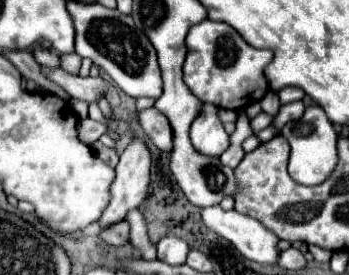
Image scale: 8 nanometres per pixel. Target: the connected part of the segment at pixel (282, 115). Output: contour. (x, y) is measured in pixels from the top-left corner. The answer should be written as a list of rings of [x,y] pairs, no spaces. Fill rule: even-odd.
[[[293,102],[293,104],[285,104],[285,106],[281,106],[279,114],[277,114],[275,120],[273,120],[273,128],[275,128],[277,132],[281,132],[281,128],[283,128],[289,120],[301,118],[301,116],[303,116],[303,110],[305,110],[303,102]]]

